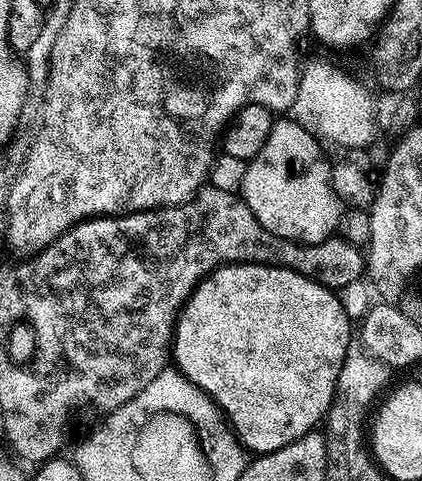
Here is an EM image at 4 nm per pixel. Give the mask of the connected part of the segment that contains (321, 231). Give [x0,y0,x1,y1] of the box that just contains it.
[240,120,343,242]

